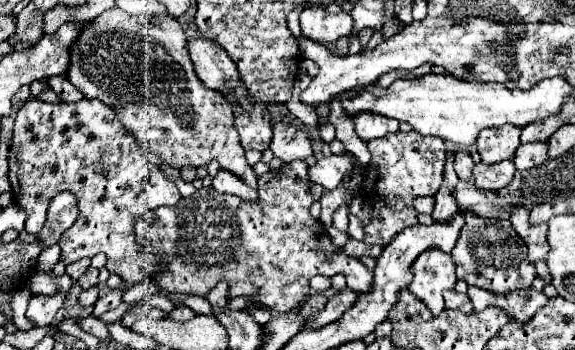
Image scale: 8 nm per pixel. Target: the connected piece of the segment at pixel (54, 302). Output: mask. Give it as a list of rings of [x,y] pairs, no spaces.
[[[56,292],[52,296],[42,296],[42,294],[32,294],[30,296],[30,304],[26,310],[26,316],[30,320],[36,320],[38,326],[50,326],[56,312],[62,308],[66,294],[64,292]]]

